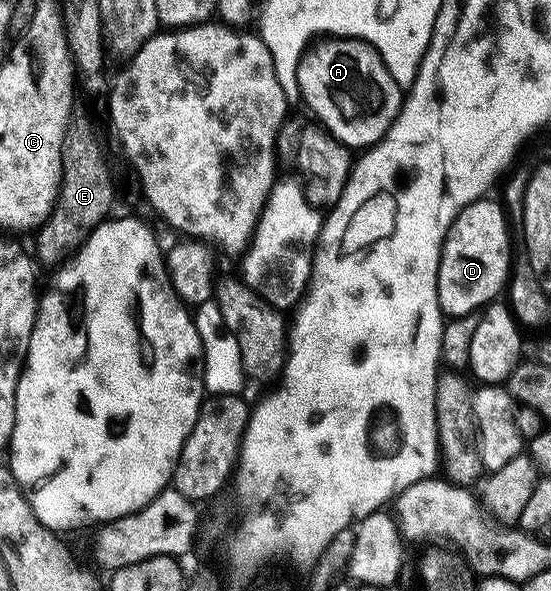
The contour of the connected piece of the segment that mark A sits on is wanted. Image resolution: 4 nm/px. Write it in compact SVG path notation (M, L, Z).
M323 38L315 43L319 42L300 56L293 79L299 83L299 92L312 114L334 139L336 136L348 144L343 145L348 149L366 150L383 139L397 118L405 99L404 89L389 74L378 50L366 40Z

